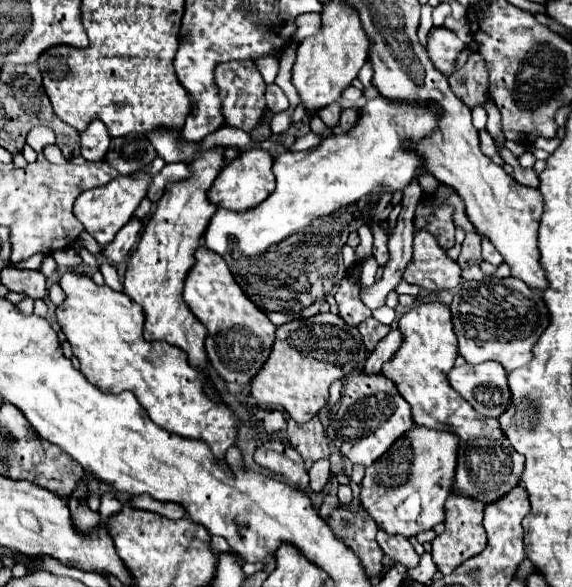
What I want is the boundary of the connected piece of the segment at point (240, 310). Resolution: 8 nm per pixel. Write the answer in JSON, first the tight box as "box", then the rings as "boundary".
{"box":[184,246,276,386],"boundary":[[[200,246],[196,250],[196,266],[190,270],[184,286],[184,300],[208,330],[206,354],[216,372],[230,384],[248,386],[270,356],[276,326],[254,306],[240,290],[222,256]]]}

